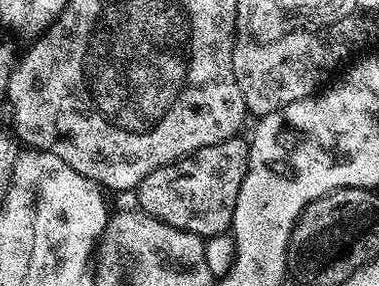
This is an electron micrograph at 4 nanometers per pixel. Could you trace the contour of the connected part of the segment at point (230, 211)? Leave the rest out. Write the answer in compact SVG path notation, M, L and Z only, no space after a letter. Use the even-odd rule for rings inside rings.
M238 135L223 143L203 147L189 157L181 157L170 165L151 171L135 190L140 212L204 238L230 232L239 187L243 187L249 166L249 141L243 138Z

